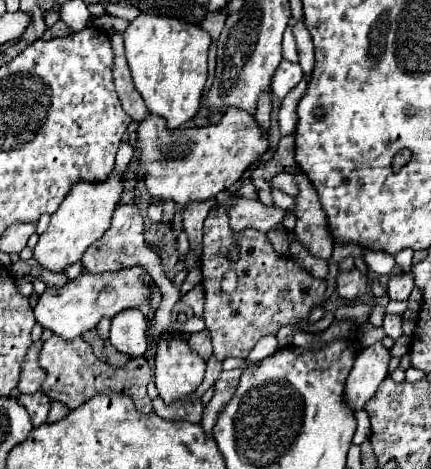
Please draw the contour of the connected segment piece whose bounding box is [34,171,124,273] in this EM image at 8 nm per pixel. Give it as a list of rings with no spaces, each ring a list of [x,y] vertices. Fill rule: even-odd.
[[[112,171],[104,181],[92,183],[92,181],[76,181],[72,185],[72,191],[66,195],[66,199],[60,203],[58,211],[50,217],[48,229],[40,235],[38,245],[34,247],[34,259],[46,267],[48,271],[62,273],[68,265],[82,259],[82,253],[98,241],[106,229],[112,223],[114,209],[122,197],[124,191],[124,175],[118,171]]]

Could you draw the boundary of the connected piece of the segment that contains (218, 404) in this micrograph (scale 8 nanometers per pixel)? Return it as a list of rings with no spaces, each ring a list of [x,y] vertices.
[[[222,371],[222,375],[218,377],[218,381],[214,383],[214,397],[206,405],[206,411],[204,411],[204,417],[202,417],[202,427],[204,427],[206,433],[212,433],[212,427],[216,423],[216,419],[218,419],[218,411],[234,395],[234,391],[238,387],[240,373],[242,371]]]

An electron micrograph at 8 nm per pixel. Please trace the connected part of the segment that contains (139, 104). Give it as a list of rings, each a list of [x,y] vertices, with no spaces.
[[[110,33],[110,45],[114,51],[114,67],[112,67],[112,75],[114,75],[114,85],[118,91],[118,97],[122,101],[124,111],[134,119],[140,121],[148,115],[148,109],[144,105],[144,99],[138,95],[132,77],[130,77],[130,69],[124,57],[124,39],[122,33]]]

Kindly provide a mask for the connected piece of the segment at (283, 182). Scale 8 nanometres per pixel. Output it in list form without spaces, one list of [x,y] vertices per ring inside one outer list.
[[[280,173],[270,183],[272,183],[272,187],[278,187],[280,191],[284,191],[292,197],[298,195],[298,185],[294,185],[294,175],[290,175],[290,173]]]

